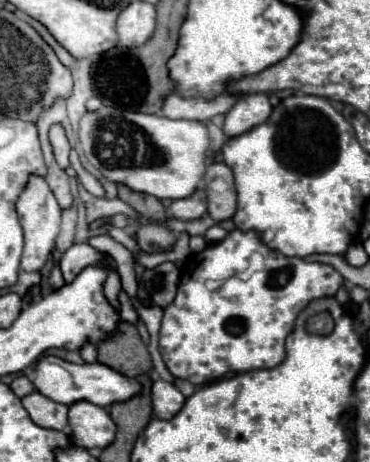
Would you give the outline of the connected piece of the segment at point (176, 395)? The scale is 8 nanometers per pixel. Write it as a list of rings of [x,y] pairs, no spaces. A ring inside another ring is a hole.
[[[165,380],[153,382],[151,400],[153,400],[153,416],[159,420],[171,420],[185,404],[185,396]]]

